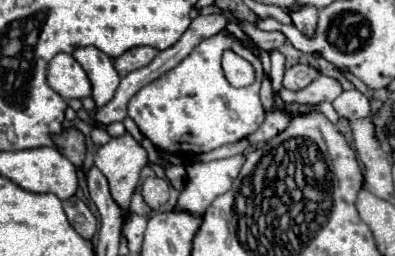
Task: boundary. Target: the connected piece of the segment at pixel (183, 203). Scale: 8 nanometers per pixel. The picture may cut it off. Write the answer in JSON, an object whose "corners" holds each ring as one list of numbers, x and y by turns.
{"corners":[[234,155,228,159,208,163,196,161,186,165,186,185,180,191,174,211,186,211,202,217,208,205,232,187,232,181,238,177,244,161,244,155]]}

